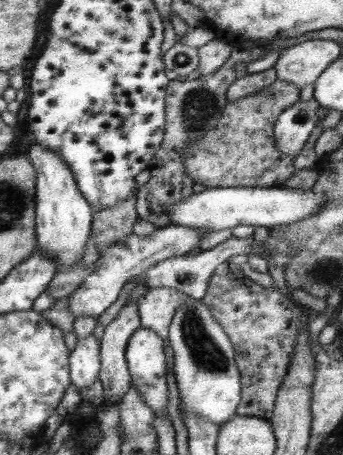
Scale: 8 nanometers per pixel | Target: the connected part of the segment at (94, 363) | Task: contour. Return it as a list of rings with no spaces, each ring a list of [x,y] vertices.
[[[92,333],[75,342],[75,348],[69,355],[69,367],[69,378],[78,389],[97,379],[100,368],[99,340]]]

